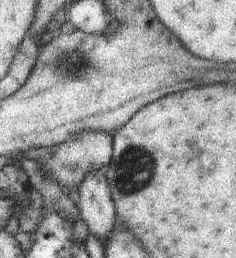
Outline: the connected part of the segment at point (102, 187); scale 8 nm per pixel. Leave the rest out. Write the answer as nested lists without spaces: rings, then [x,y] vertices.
[[[107,167],[91,170],[78,186],[80,217],[85,220],[88,232],[105,241],[117,227],[117,214],[107,182]]]

